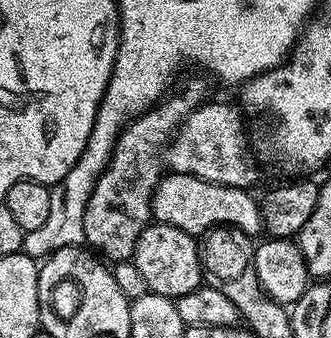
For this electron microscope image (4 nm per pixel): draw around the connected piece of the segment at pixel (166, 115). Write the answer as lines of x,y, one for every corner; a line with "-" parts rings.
191,80
180,92
172,91
148,112
135,117
117,138
107,168
97,178
93,194
89,194
89,206
85,206
85,241
104,261
134,257
141,230
153,220
151,199
165,175
167,146
187,115
207,99
206,86
199,80

